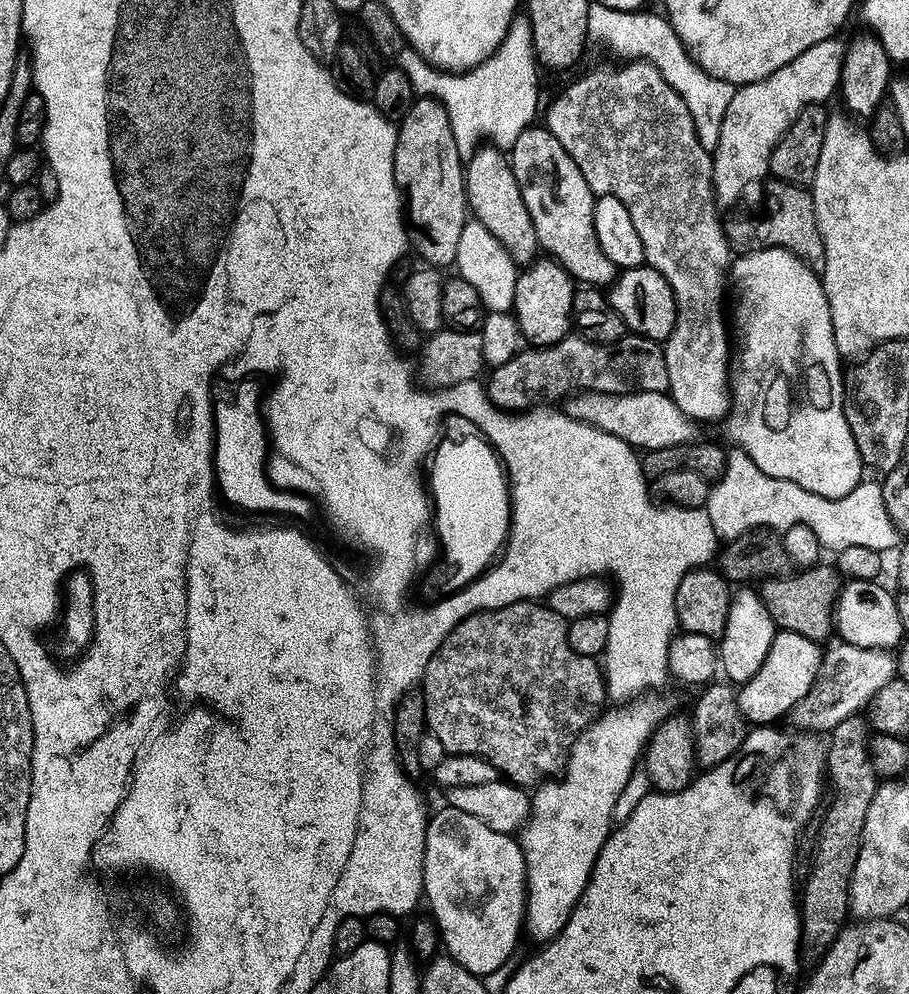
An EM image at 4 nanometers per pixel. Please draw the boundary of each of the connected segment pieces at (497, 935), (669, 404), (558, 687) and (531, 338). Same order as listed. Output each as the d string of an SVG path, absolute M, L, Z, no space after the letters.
M449 806L442 807L441 812L433 811L431 813L428 829L426 830L426 838L424 839L424 896L426 904L432 907L430 916L435 920L436 928L439 932L439 939L442 941L443 951L447 953L451 959L458 962L458 966L462 966L466 970L470 970L470 974L481 978L488 978L491 972L496 972L508 959L512 956L512 951L516 948L520 936L522 940L522 929L524 926L524 910L528 903L528 883L526 882L526 862L524 855L520 849L519 839L513 838L506 833L498 833L492 830L490 826L486 826L486 822L479 821L473 814L463 813L462 810L454 809Z
M578 392L567 404L566 411L573 420L581 420L583 424L606 434L614 434L614 438L622 438L622 442L631 444L637 450L653 452L679 444L691 444L697 439L697 421L682 414L668 392L627 392L622 396L605 392Z
M519 600L510 606L475 612L473 616L467 616L465 620L458 622L458 626L454 626L454 630L450 630L450 634L444 639L442 646L438 646L438 650L432 655L426 666L422 681L422 695L425 702L427 731L439 738L448 754L484 757L485 760L493 763L511 783L521 786L529 786L528 784L536 786L563 773L576 740L587 731L597 716L605 711L608 685L603 667L593 657L583 656L570 650L568 621L558 614L554 614L554 610L550 610L547 603Z
M537 258L517 275L512 312L520 335L529 345L545 348L557 344L573 331L572 307L577 285L566 269L553 258Z

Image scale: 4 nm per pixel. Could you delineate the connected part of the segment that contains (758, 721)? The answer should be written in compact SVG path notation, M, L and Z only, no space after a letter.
M783 630L770 643L765 661L752 678L739 685L736 697L745 721L752 726L772 726L784 720L792 708L805 698L819 676L822 648L817 641Z

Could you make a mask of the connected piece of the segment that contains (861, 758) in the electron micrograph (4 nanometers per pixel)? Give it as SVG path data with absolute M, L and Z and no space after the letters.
M862 714L850 716L840 722L830 733L831 742L826 750L826 770L829 779L834 782L834 794L828 802L826 818L819 821L820 833L816 836L816 853L812 856L812 869L808 872L804 884L802 880L802 895L798 900L800 910L800 955L805 961L819 962L826 955L828 948L835 942L836 936L844 928L849 919L848 884L851 882L851 872L858 860L859 846L862 842L863 827L866 823L866 813L870 808L871 799L877 792L880 777L873 766L871 754L872 728L869 719Z

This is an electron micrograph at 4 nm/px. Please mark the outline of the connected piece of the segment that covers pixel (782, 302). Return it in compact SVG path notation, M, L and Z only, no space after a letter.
M761 248L758 252L750 252L747 254L740 254L733 259L732 267L730 269L730 276L731 279L734 281L736 280L736 292L740 295L740 301L736 304L736 328L734 324L734 332L736 332L740 336L744 336L740 340L740 349L735 349L734 352L734 367L731 369L730 372L730 407L726 413L726 421L728 420L728 436L733 445L737 448L741 448L742 451L745 451L746 454L750 456L754 460L754 464L758 466L759 470L764 471L768 475L772 475L776 479L786 479L790 482L797 483L798 486L803 488L803 490L808 490L812 494L821 495L822 498L828 499L840 499L843 496L850 494L852 490L856 486L860 484L862 481L862 477L865 475L866 469L864 467L864 463L862 462L862 458L858 454L858 446L854 442L854 434L850 434L850 426L846 422L846 414L844 413L844 378L845 373L842 371L840 372L840 364L842 365L842 357L840 351L838 350L838 346L834 342L834 326L830 322L830 306L828 305L828 299L826 298L826 294L824 293L824 285L822 283L821 277L819 275L816 276L811 267L805 264L804 261L797 258L793 252L787 252L785 248Z

